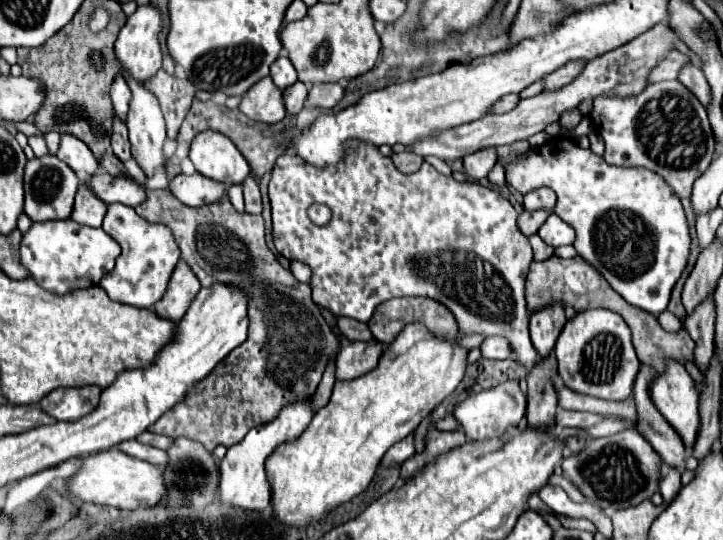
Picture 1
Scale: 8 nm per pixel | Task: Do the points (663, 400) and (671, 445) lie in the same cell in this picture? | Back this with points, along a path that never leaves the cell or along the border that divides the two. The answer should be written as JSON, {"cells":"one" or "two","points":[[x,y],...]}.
{"cells":"two","points":[[648,388],[648,394],[657,411],[679,432],[679,435],[686,443],[686,448],[690,450]]}

